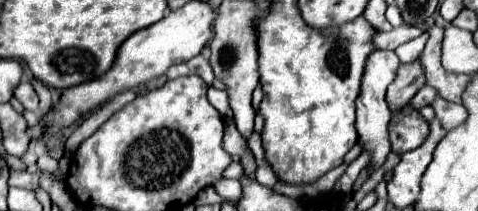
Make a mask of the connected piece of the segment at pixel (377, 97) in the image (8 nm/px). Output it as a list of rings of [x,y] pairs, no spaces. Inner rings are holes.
[[[375,49],[369,53],[367,61],[365,61],[365,71],[363,71],[363,77],[361,77],[361,93],[355,101],[357,105],[357,133],[359,133],[359,141],[363,143],[363,149],[371,151],[371,167],[373,169],[379,169],[391,149],[391,143],[389,143],[389,133],[387,133],[387,125],[389,125],[389,119],[391,119],[391,113],[387,109],[387,103],[385,103],[385,89],[387,85],[395,79],[395,73],[399,69],[399,59],[393,51],[381,51],[381,49]]]

